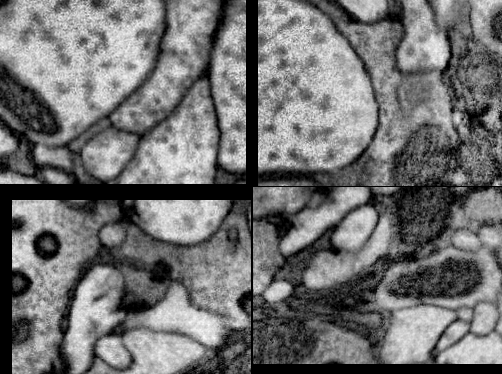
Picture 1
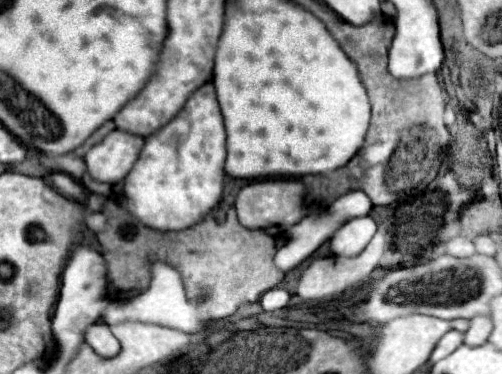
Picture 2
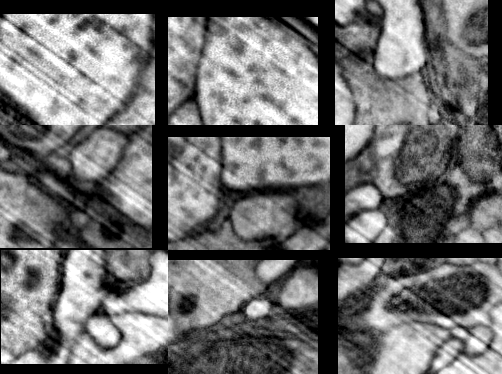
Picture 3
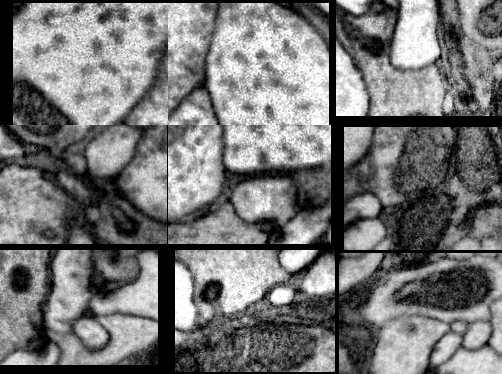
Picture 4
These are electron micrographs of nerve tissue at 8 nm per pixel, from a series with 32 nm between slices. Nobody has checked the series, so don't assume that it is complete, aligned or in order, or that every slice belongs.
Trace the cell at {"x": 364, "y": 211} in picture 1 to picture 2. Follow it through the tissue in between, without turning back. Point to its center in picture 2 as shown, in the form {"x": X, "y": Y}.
{"x": 353, "y": 238}

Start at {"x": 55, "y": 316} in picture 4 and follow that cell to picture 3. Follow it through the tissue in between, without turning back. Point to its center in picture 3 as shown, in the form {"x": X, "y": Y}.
{"x": 84, "y": 272}

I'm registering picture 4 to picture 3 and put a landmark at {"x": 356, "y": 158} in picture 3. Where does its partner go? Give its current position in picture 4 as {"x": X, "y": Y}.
{"x": 355, "y": 167}

